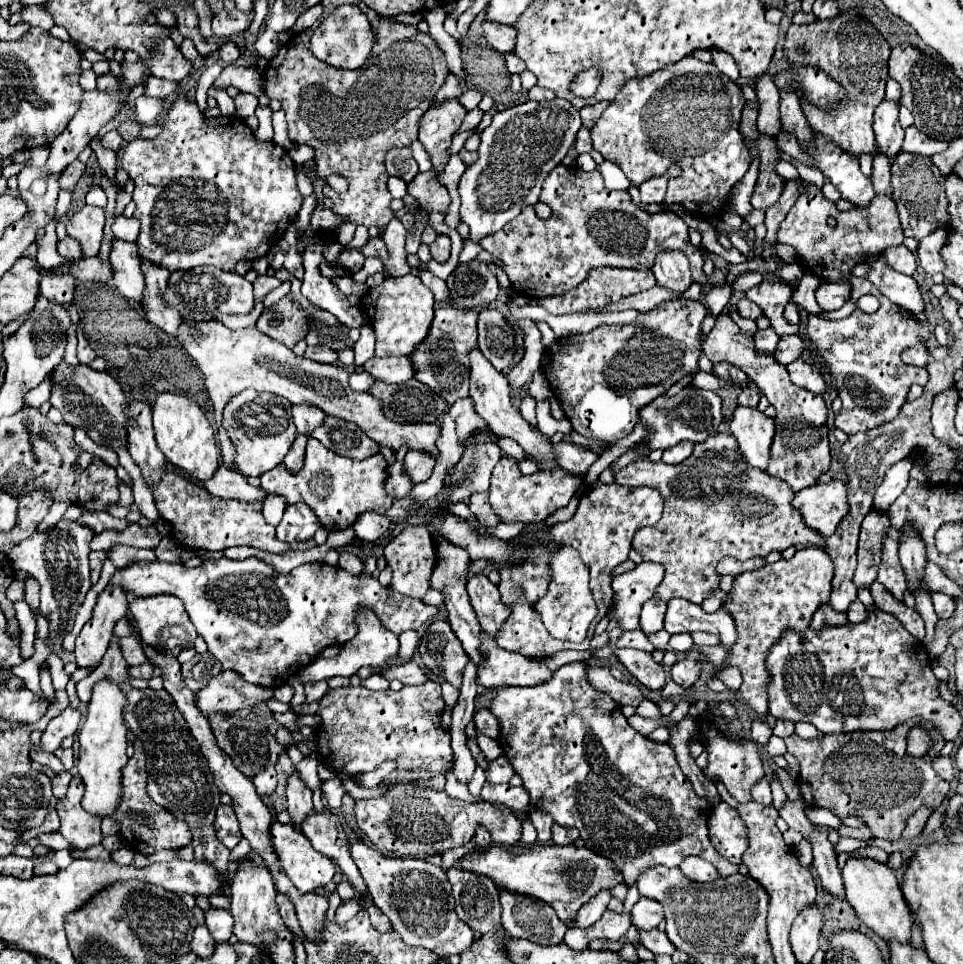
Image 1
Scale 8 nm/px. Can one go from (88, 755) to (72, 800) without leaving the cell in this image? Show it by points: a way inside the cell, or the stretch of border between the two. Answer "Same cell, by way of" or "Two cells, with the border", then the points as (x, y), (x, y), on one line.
Two cells, with the border (76, 773), (80, 776), (80, 780), (82, 780), (85, 788), (81, 801), (83, 809), (87, 813), (95, 815), (95, 817), (100, 817), (102, 820)

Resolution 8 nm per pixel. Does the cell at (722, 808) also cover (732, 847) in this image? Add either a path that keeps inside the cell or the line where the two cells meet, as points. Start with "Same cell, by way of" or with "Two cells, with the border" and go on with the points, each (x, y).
Same cell, by way of (730, 836)

